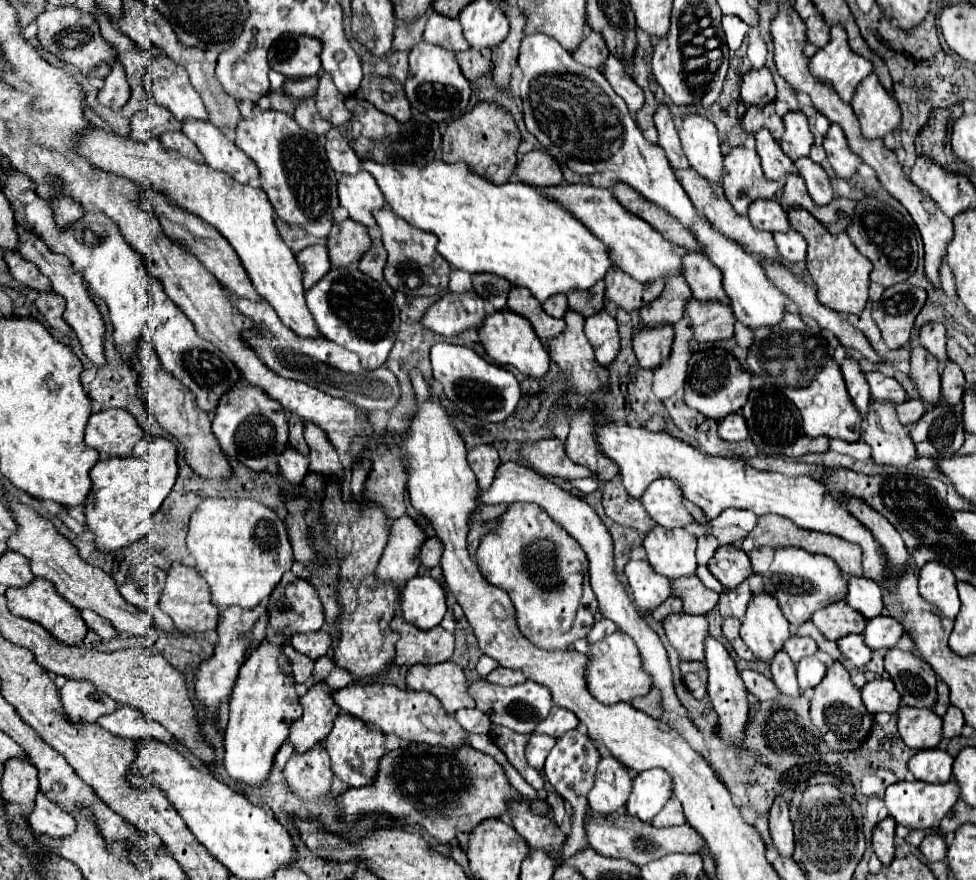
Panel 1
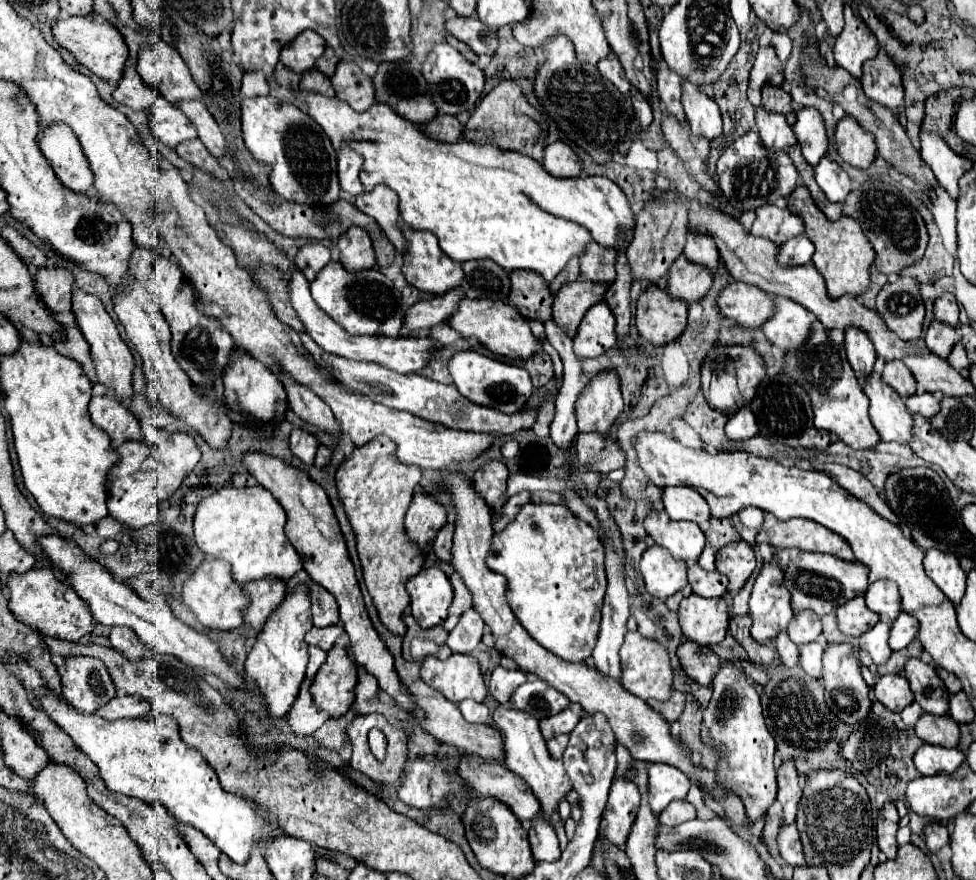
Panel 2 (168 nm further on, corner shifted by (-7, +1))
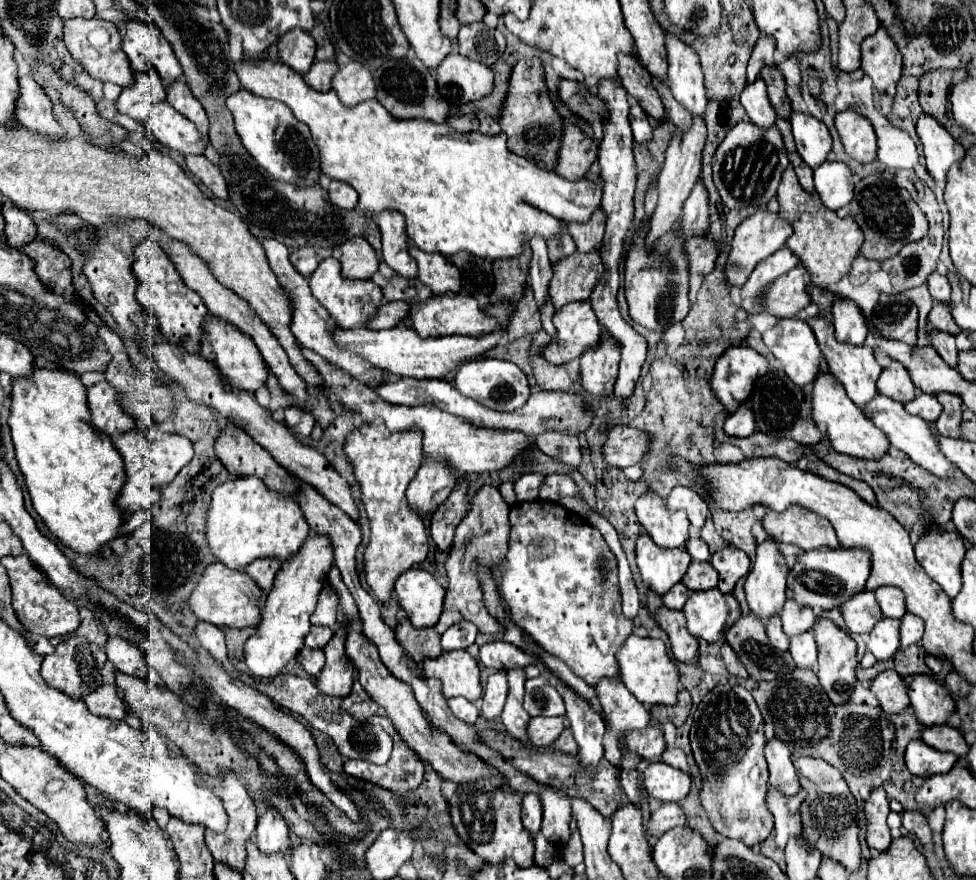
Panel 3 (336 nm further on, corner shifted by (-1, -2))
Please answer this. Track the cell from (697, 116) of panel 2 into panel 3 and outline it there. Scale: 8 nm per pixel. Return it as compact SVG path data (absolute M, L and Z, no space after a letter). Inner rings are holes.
M666 32L666 56L666 76L674 98L680 104L684 104L690 110L690 114L702 116L706 110L706 90L696 50L686 46L674 32Z

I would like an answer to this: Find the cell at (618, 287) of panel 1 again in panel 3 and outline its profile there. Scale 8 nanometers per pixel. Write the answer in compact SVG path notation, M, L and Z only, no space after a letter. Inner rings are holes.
M700 116L692 118L692 124L688 130L676 130L672 132L672 140L668 144L666 150L666 162L662 166L662 172L658 176L658 186L660 186L660 196L658 196L658 206L654 210L654 214L650 216L650 232L648 232L648 246L654 246L654 240L658 240L664 232L668 232L668 228L680 220L680 212L684 206L684 200L690 196L694 182L700 176L700 168L702 168L702 150L704 150L704 142L706 142L706 122Z

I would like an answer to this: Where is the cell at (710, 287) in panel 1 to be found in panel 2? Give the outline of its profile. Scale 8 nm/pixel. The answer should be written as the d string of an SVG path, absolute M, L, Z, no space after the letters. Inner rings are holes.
M686 237L686 247L684 255L690 263L702 265L706 269L718 269L720 257L714 241L710 237Z

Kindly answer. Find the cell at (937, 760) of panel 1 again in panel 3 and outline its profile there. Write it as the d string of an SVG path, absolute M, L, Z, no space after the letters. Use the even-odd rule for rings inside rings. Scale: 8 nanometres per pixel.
M912 740L906 746L904 758L906 758L906 766L908 766L910 774L922 776L922 778L930 778L934 774L944 774L958 760L956 754L934 750L932 746L924 744L924 740Z

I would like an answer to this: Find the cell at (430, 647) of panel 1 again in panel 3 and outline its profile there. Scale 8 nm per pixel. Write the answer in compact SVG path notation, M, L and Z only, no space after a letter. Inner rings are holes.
M406 618L396 626L396 638L414 662L422 662L426 658L436 658L442 654L440 634L434 628L418 630Z

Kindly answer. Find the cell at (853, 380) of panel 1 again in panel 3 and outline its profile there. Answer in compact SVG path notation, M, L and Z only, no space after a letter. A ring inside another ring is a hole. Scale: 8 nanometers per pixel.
M838 298L832 306L832 322L836 328L836 340L848 344L864 344L868 334L868 322L858 304L850 298Z

